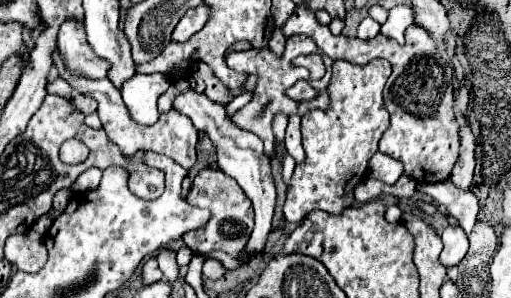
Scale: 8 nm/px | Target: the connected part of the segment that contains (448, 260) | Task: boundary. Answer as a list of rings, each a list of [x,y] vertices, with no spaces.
[[[446,227],[442,233],[442,243],[444,243],[444,249],[440,255],[440,263],[444,267],[456,267],[468,251],[468,237],[466,237],[464,229],[462,227]]]

